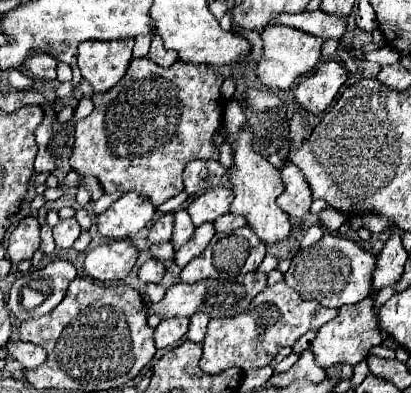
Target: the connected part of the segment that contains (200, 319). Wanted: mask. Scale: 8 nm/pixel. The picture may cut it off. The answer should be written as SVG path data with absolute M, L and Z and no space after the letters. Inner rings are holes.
M194 314L194 318L190 318L190 326L188 326L188 340L192 342L202 342L204 334L206 334L206 326L208 326L208 314Z

